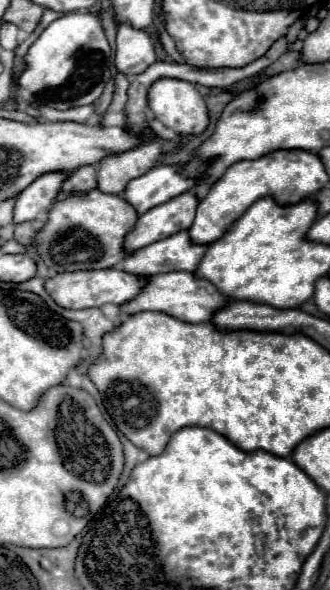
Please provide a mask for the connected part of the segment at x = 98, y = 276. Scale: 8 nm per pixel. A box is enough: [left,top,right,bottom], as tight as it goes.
[46,268,144,308]

